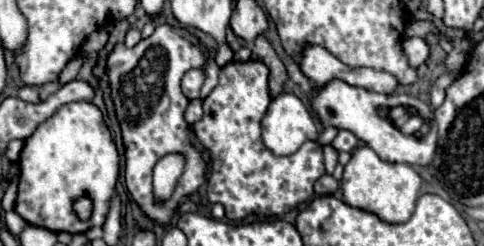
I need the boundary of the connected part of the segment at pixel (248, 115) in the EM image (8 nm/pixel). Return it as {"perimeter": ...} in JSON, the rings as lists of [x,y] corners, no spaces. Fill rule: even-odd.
{"perimeter":[[[260,60],[248,62],[230,62],[220,70],[218,86],[206,96],[202,108],[204,116],[192,126],[198,142],[210,152],[212,168],[208,178],[208,202],[222,204],[226,210],[226,218],[242,220],[248,214],[260,216],[282,216],[296,206],[306,204],[314,198],[314,182],[324,174],[322,162],[322,146],[318,142],[304,142],[298,152],[290,156],[274,156],[260,138],[260,120],[272,102],[268,90],[268,68],[260,64]]]}

